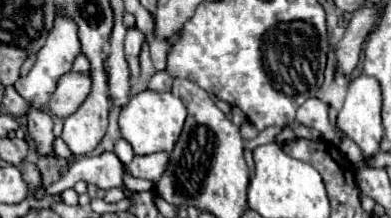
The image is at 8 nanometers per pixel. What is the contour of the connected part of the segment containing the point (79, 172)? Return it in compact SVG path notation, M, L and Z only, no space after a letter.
M101 153L97 157L81 157L77 163L67 171L65 177L61 177L57 183L49 185L47 193L61 193L69 187L73 187L77 181L93 183L101 189L121 187L123 183L123 163L115 153Z

